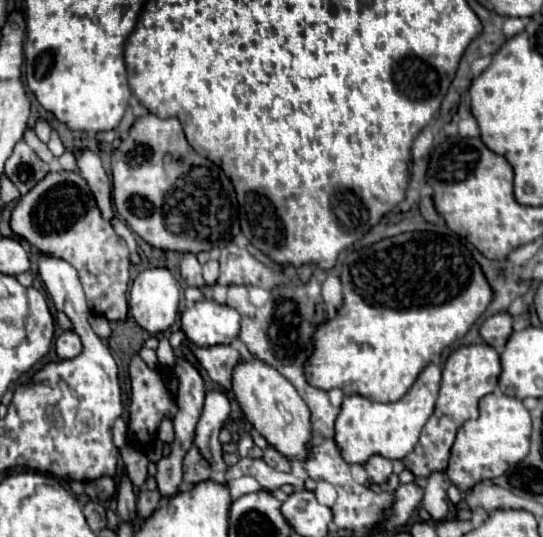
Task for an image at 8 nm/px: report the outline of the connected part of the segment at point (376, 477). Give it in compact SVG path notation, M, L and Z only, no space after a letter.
M375 455L367 461L367 475L369 475L371 483L383 485L383 483L389 481L391 473L393 473L393 463L389 459L383 459L383 457Z

